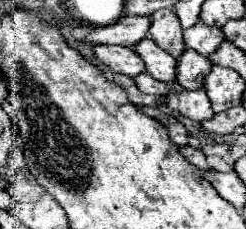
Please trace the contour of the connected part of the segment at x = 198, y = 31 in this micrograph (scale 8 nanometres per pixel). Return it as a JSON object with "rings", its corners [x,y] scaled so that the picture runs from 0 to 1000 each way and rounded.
{"rings":[[[797,100],[772,127],[748,127],[748,188],[764,214],[789,214],[797,231],[846,249],[886,214],[902,188],[902,127],[878,118],[837,118],[829,100]]]}

